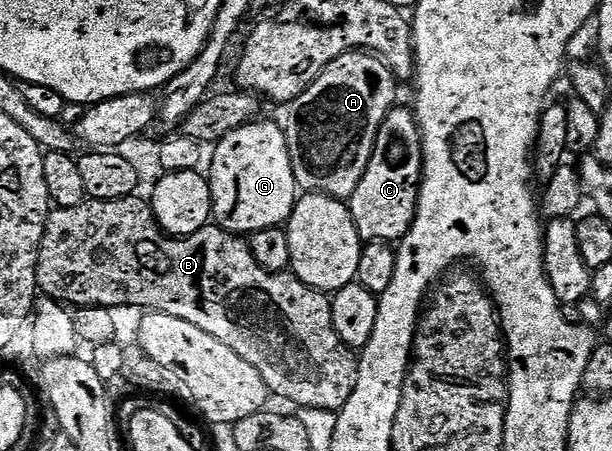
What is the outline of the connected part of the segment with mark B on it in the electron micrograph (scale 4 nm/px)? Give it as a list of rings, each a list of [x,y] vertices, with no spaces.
[[[135,195],[124,199],[116,199],[115,201],[90,199],[78,208],[55,208],[48,218],[46,234],[42,237],[42,248],[38,250],[39,290],[47,298],[65,303],[70,307],[102,305],[105,309],[117,310],[118,305],[135,305],[136,308],[142,309],[141,311],[176,315],[176,319],[184,319],[184,323],[193,323],[196,327],[200,327],[200,331],[208,331],[208,335],[212,335],[212,339],[220,339],[220,343],[224,343],[224,347],[232,347],[232,351],[236,351],[236,355],[240,355],[240,359],[252,363],[252,367],[256,367],[256,371],[260,371],[267,389],[275,398],[283,397],[284,400],[291,401],[291,406],[304,409],[341,411],[348,403],[348,399],[354,393],[356,386],[358,386],[360,365],[350,346],[338,334],[331,298],[325,292],[308,287],[293,275],[287,275],[285,272],[270,272],[265,269],[255,259],[249,240],[243,239],[237,233],[230,233],[221,227],[207,227],[191,237],[167,237],[155,220],[151,202],[149,200],[141,201],[140,198],[141,196]]]

